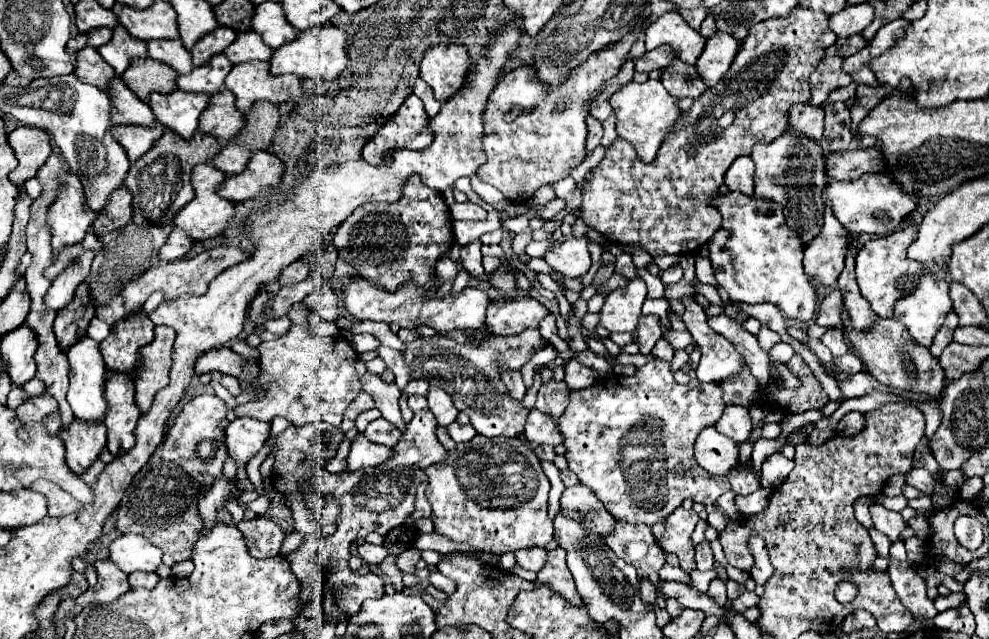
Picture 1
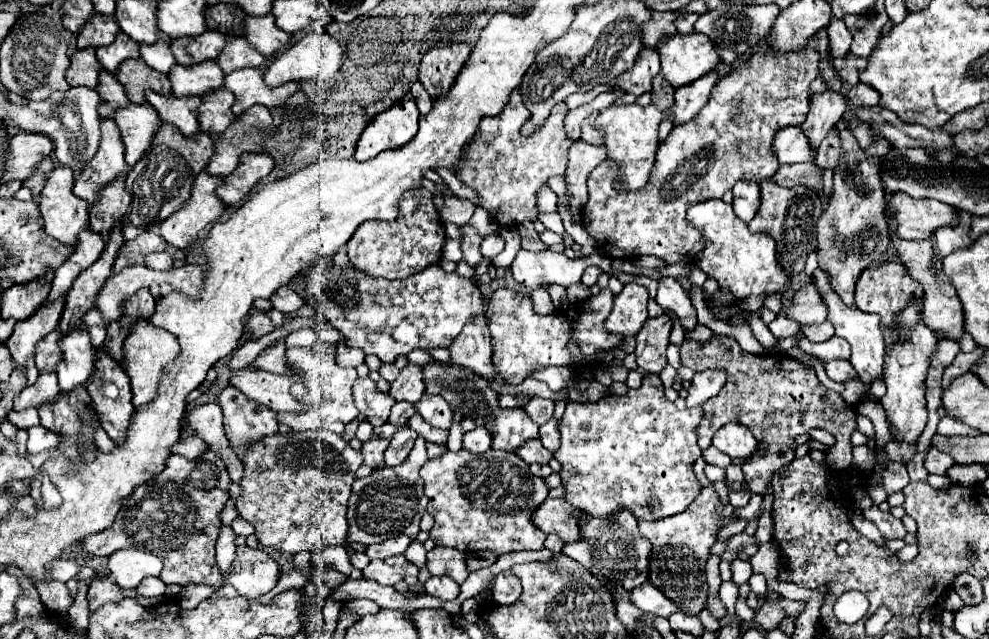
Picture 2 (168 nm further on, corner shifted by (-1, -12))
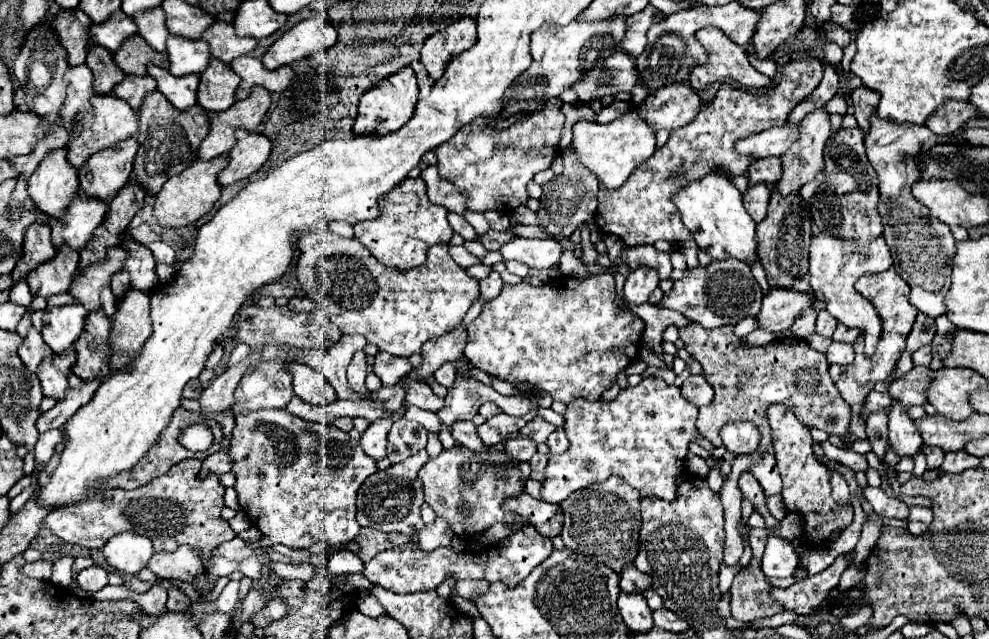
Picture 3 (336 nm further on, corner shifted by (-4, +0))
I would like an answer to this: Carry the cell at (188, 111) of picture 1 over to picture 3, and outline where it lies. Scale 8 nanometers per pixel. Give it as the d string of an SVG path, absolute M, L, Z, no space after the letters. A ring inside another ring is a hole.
M148 65L148 75L156 79L158 91L178 109L190 109L196 105L196 89L198 89L198 75L184 75L174 77L166 69L160 69L156 65Z

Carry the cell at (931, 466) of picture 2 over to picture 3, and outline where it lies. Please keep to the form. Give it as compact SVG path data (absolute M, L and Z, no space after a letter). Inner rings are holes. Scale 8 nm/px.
M924 447L924 453L926 453L926 459L928 459L928 467L930 469L938 469L944 461L944 451L938 449L938 447ZM930 451L930 453L928 453Z

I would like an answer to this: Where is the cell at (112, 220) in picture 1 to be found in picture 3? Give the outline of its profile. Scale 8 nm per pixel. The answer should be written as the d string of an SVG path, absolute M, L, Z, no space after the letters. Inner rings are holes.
M130 137L128 141L120 141L120 145L114 145L112 149L104 149L104 151L96 153L94 157L90 157L84 163L84 169L78 171L80 189L88 197L94 197L94 199L108 203L128 183L130 173L132 173L132 163L134 163L134 157L136 157L136 149L138 149L138 143L136 143L136 139Z

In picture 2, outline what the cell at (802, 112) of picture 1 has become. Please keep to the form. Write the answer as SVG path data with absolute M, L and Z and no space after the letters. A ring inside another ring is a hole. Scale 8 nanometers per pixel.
M801 127L779 129L773 139L773 151L779 163L803 163L813 159L809 139L801 131Z

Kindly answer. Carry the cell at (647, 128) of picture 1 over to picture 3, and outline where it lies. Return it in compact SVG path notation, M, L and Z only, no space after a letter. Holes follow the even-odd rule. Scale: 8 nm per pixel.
M630 105L626 113L622 113L618 119L602 125L596 121L578 121L574 125L574 141L572 141L576 155L580 161L598 175L598 181L606 185L608 189L618 189L628 181L632 171L650 159L656 151L656 137L654 129L648 125L648 121L640 115L636 105Z

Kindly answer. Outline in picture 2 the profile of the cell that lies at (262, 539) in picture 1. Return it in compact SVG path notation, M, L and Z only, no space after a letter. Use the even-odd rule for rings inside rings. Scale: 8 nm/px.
M237 547L235 561L229 569L227 583L231 583L243 597L259 597L269 593L279 579L279 567L265 549Z

